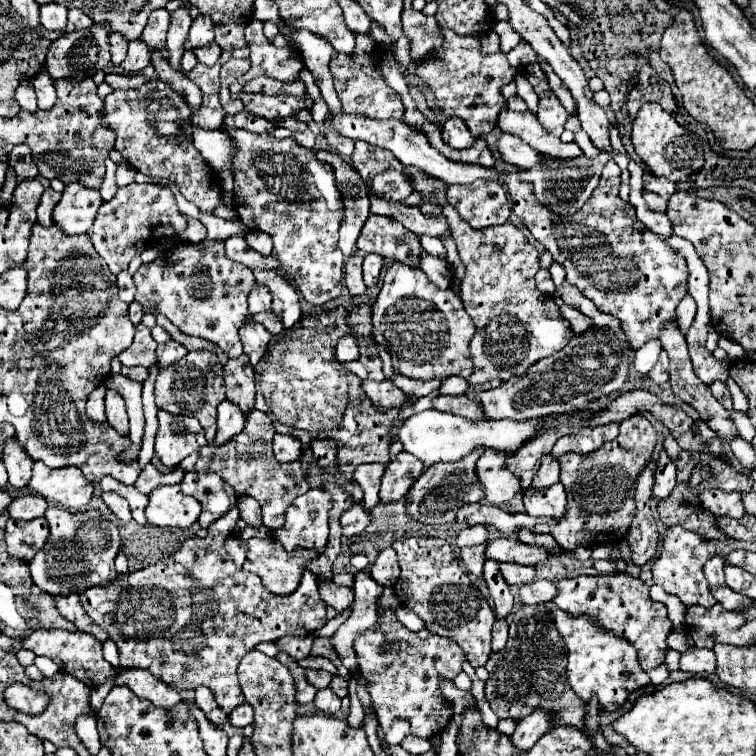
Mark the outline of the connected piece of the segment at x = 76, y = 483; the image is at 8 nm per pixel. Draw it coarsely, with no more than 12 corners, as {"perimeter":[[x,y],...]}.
{"perimeter":[[35,462],[27,486],[47,502],[83,510],[93,482],[79,468]]}

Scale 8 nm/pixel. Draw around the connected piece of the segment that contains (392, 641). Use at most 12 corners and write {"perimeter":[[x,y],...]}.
{"perimeter":[[387,608],[355,638],[389,744],[433,738],[453,710],[439,680],[465,660]]}

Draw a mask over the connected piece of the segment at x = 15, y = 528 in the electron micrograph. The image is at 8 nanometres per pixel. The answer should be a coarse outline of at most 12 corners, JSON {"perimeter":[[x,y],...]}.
{"perimeter":[[45,518],[9,520],[7,550],[33,560],[49,536]]}

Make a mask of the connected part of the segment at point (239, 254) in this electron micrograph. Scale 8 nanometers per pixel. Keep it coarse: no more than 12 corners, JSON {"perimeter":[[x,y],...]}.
{"perimeter":[[243,234],[227,240],[225,254],[247,268],[275,270],[275,256],[249,248]]}

